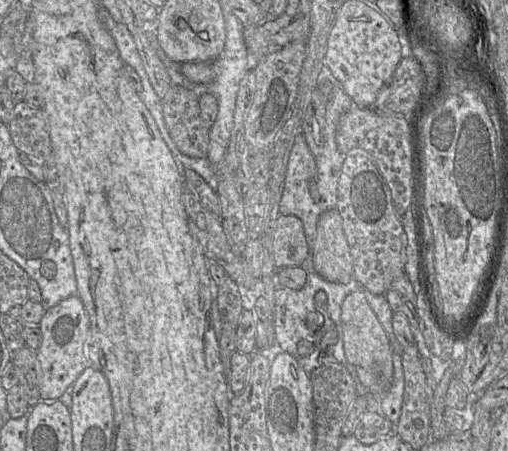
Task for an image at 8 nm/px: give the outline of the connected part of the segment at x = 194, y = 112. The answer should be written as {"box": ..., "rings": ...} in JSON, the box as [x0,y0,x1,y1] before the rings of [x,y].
{"box":[162,86,210,157],"rings":[[[172,86],[162,100],[165,123],[177,148],[190,157],[207,157],[210,129],[201,118],[199,97],[191,90]]]}

